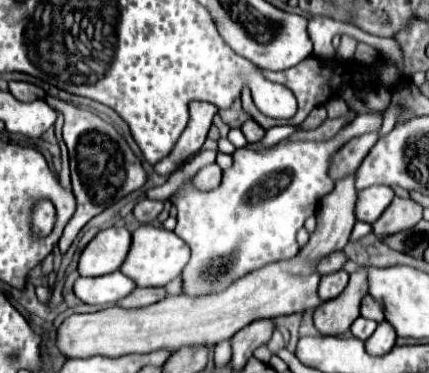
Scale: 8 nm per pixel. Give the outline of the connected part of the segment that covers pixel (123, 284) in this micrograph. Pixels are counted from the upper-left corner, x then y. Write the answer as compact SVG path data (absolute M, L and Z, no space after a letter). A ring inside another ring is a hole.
M121 271L101 277L79 277L75 281L75 295L89 305L115 305L121 297L127 297L135 289L135 281L125 277Z

